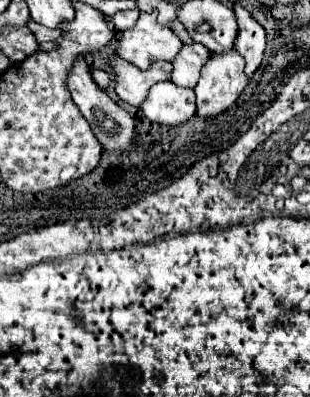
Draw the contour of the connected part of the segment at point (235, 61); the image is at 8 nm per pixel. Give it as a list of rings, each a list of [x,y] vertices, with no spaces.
[[[235,49],[225,51],[223,55],[211,53],[211,59],[207,61],[207,65],[203,65],[201,77],[195,85],[197,113],[203,119],[223,113],[237,101],[237,97],[249,83],[243,69],[243,57]]]

